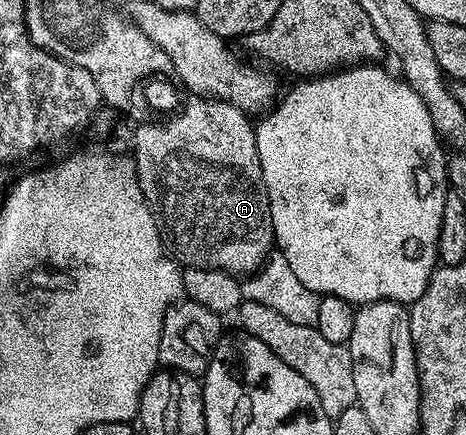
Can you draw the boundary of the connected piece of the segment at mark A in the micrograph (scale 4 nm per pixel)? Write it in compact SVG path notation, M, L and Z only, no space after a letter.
M193 95L188 99L190 101L174 117L169 117L166 121L153 121L154 119L149 119L136 126L137 130L133 133L131 156L134 165L137 167L137 182L145 193L145 199L153 211L153 216L157 218L157 223L161 227L161 236L174 261L182 266L195 269L223 269L226 273L234 275L252 275L265 264L266 258L269 257L275 245L273 224L271 223L271 207L269 206L267 191L263 183L263 171L259 163L257 131L254 122L251 120L250 114L245 113L231 103L218 101L216 97L198 97Z

